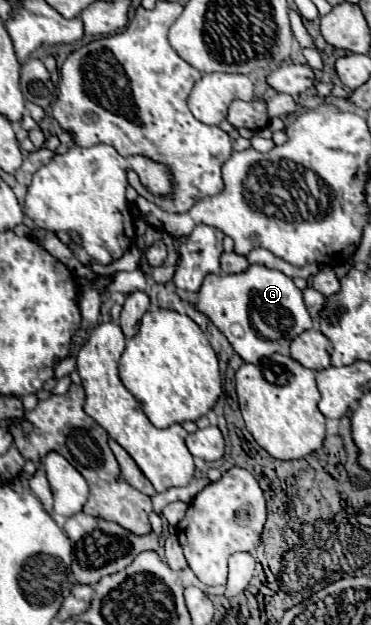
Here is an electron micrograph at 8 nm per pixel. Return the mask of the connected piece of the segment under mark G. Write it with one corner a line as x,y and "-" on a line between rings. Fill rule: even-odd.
249,265
247,271
233,275
207,275
193,305
213,321
235,353
247,363
257,363
261,357
273,353
287,353
289,343
299,333
313,327
303,295
293,285
291,277
263,265

